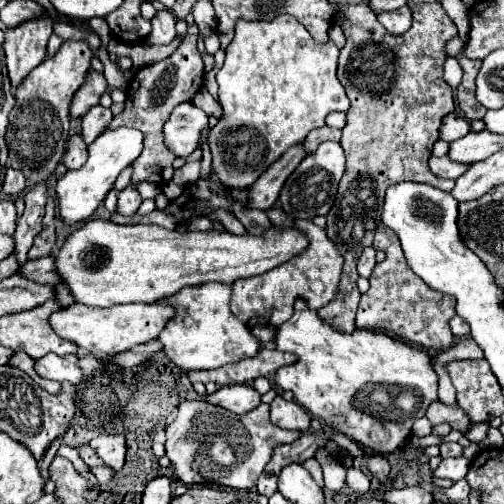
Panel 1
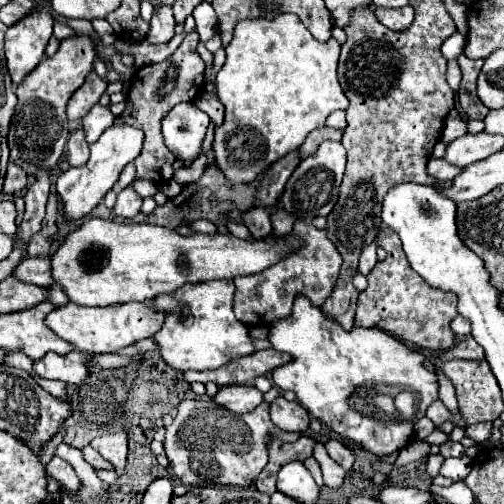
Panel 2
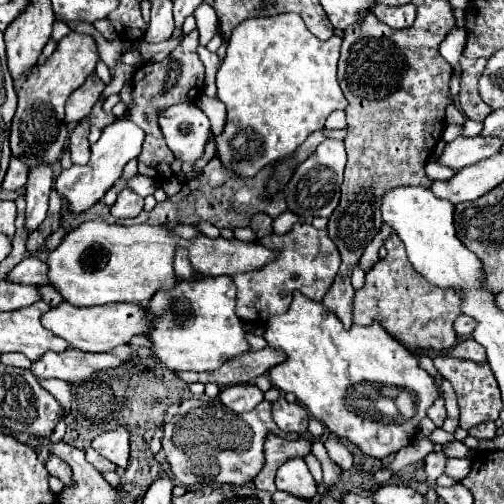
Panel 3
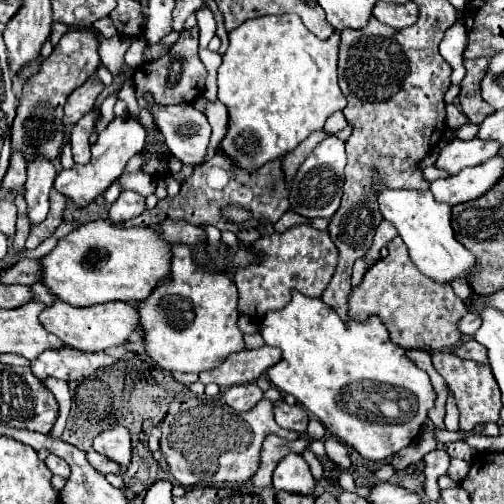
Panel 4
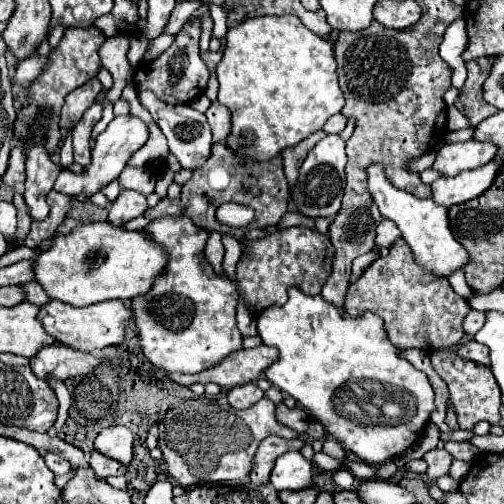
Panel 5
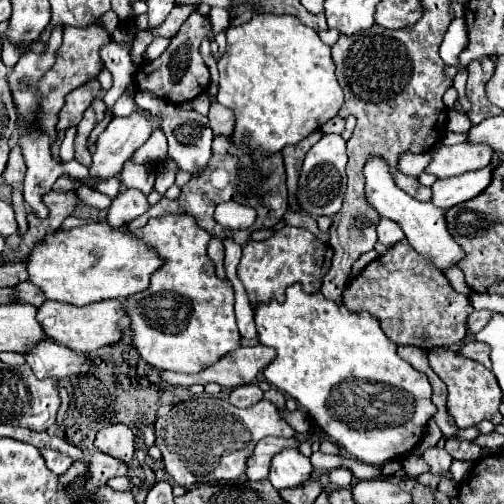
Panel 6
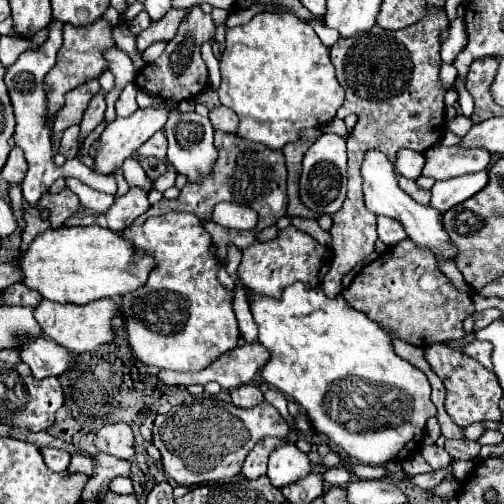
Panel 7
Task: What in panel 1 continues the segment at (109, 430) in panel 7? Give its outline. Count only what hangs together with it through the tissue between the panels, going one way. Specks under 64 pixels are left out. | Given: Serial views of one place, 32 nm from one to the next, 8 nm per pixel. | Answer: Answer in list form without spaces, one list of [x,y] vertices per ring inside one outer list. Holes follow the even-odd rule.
[[[124,434],[98,436],[90,442],[90,446],[116,472],[120,472],[124,468],[124,462],[126,462],[126,436]]]

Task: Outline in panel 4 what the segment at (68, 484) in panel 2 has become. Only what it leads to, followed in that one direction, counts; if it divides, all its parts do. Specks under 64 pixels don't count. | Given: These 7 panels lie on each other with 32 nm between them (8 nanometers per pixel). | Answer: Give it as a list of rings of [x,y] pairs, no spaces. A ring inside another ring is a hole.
[[[48,454],[44,462],[46,462],[46,466],[52,470],[52,474],[60,474],[60,476],[64,476],[64,478],[70,476],[70,468],[68,468],[68,462],[66,462],[66,460],[62,460],[62,458],[54,456],[54,454]]]

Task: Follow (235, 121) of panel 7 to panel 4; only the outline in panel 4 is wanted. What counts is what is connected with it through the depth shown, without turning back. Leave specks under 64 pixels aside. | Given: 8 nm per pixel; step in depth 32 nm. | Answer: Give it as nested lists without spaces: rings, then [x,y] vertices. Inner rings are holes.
[[[220,100],[216,102],[210,102],[208,108],[206,108],[206,118],[212,126],[212,138],[210,138],[210,148],[214,150],[220,140],[226,136],[228,132],[228,110],[224,108],[224,104]]]

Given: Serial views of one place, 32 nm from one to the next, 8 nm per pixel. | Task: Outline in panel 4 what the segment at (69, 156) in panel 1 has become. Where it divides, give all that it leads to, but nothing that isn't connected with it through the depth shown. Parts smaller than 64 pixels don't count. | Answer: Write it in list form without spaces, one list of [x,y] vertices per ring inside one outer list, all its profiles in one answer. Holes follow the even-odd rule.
[[[92,108],[72,128],[70,144],[72,144],[72,154],[74,154],[76,164],[88,164],[88,160],[90,160],[90,142],[88,142],[88,138],[90,138],[90,134],[94,130],[94,124],[98,122],[98,116],[100,116],[100,108]]]

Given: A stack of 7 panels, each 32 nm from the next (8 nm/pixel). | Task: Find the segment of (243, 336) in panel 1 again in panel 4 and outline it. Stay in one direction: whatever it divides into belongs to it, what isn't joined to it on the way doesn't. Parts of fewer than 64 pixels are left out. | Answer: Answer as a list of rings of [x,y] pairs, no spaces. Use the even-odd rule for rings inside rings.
[[[162,220],[152,228],[156,228],[164,240],[172,240],[172,280],[154,288],[148,300],[136,302],[146,354],[168,372],[212,370],[232,352],[244,350],[242,332],[236,326],[236,284],[228,280],[228,276],[212,276],[212,272],[200,272],[200,268],[192,264],[192,244],[206,240],[204,228],[186,224],[184,220]]]

